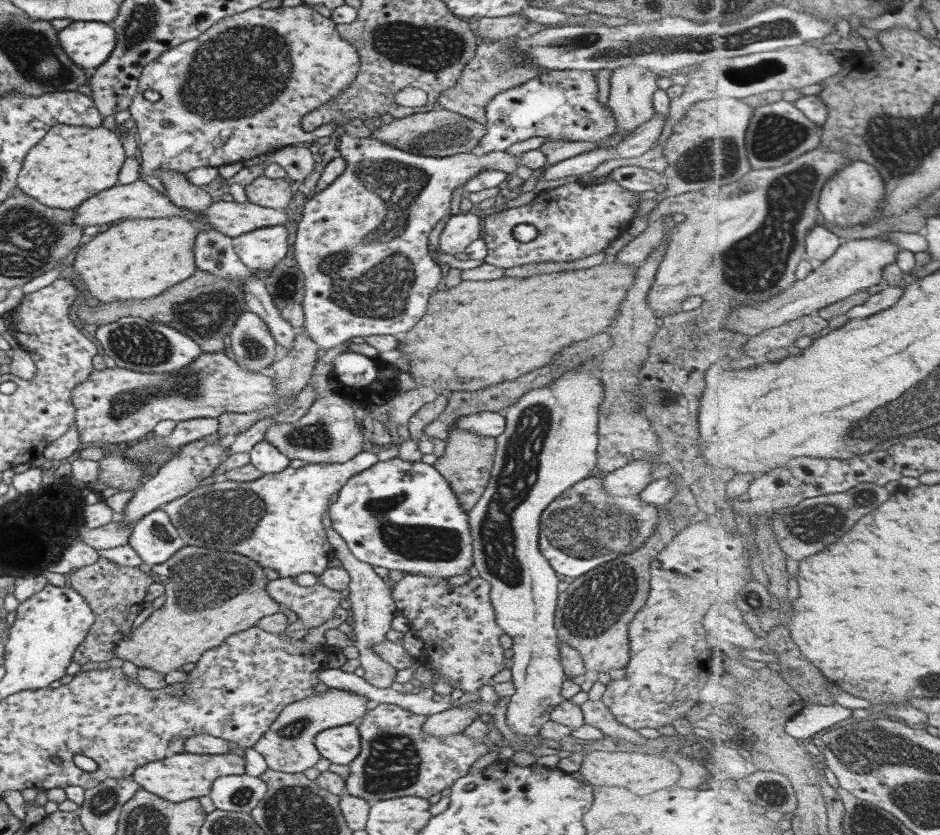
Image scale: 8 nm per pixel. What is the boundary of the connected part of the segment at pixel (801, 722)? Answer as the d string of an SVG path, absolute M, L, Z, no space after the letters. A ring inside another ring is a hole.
M835 704L833 706L808 706L795 714L786 723L785 732L792 738L801 741L811 739L811 737L822 730L830 729L840 722L853 720L854 712L850 708L845 708Z

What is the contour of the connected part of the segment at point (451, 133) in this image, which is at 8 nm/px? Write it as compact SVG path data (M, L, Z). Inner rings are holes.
M432 108L425 113L396 118L392 123L379 125L379 128L369 137L386 142L386 144L390 143L396 148L414 149L419 155L446 157L456 153L473 152L486 131L485 125L480 122L446 109L435 110Z

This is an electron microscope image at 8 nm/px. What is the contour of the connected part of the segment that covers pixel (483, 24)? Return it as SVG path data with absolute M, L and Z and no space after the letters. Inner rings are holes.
M508 15L496 18L478 19L478 40L490 39L496 41L523 33L529 18L522 15Z

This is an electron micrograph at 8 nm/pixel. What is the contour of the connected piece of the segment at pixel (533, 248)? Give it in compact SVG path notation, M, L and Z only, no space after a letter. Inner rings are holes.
M613 180L598 185L575 181L540 192L526 206L500 208L497 214L483 220L482 240L488 248L484 262L505 270L533 262L568 262L602 255L634 220L642 202L636 199L639 193L626 190ZM520 224L535 226L538 236L531 242L519 242L512 231Z

